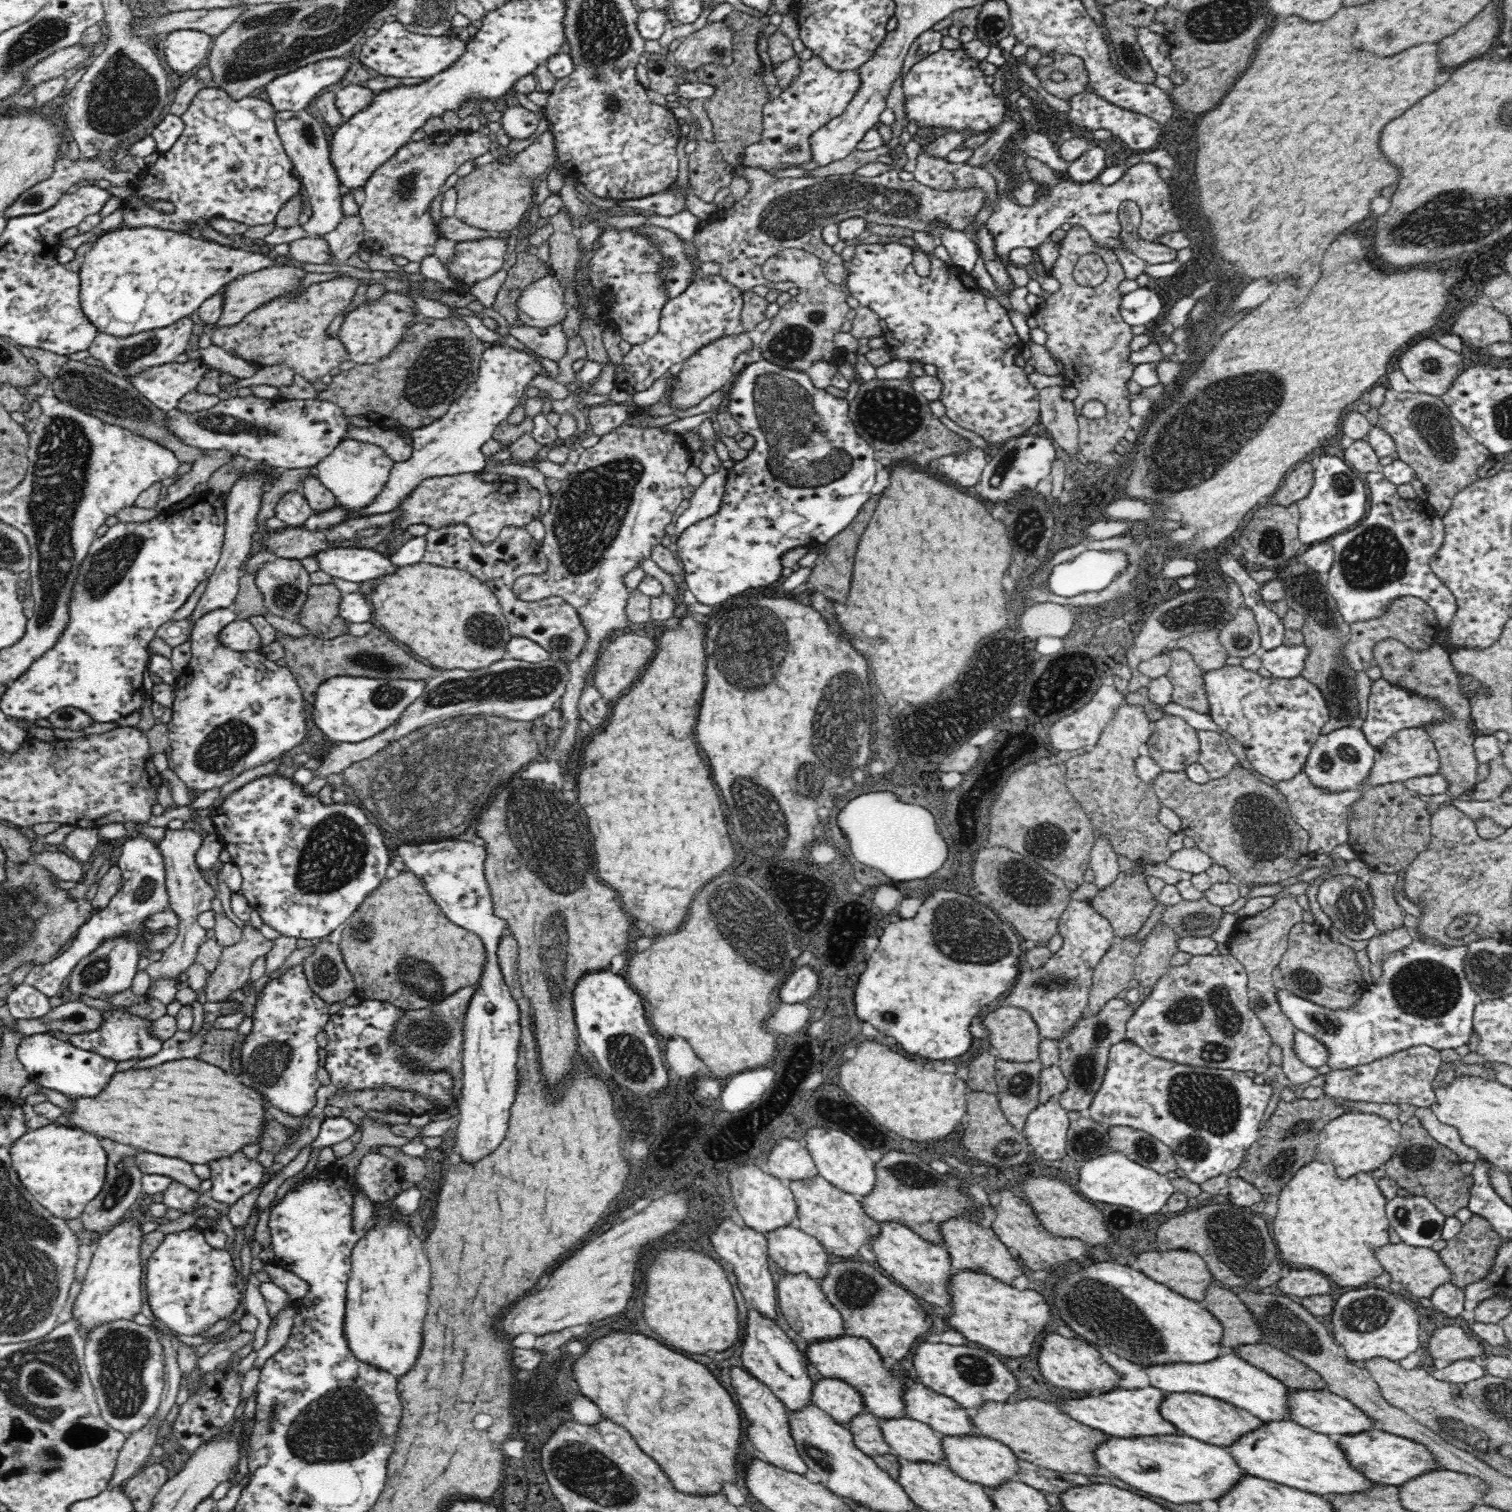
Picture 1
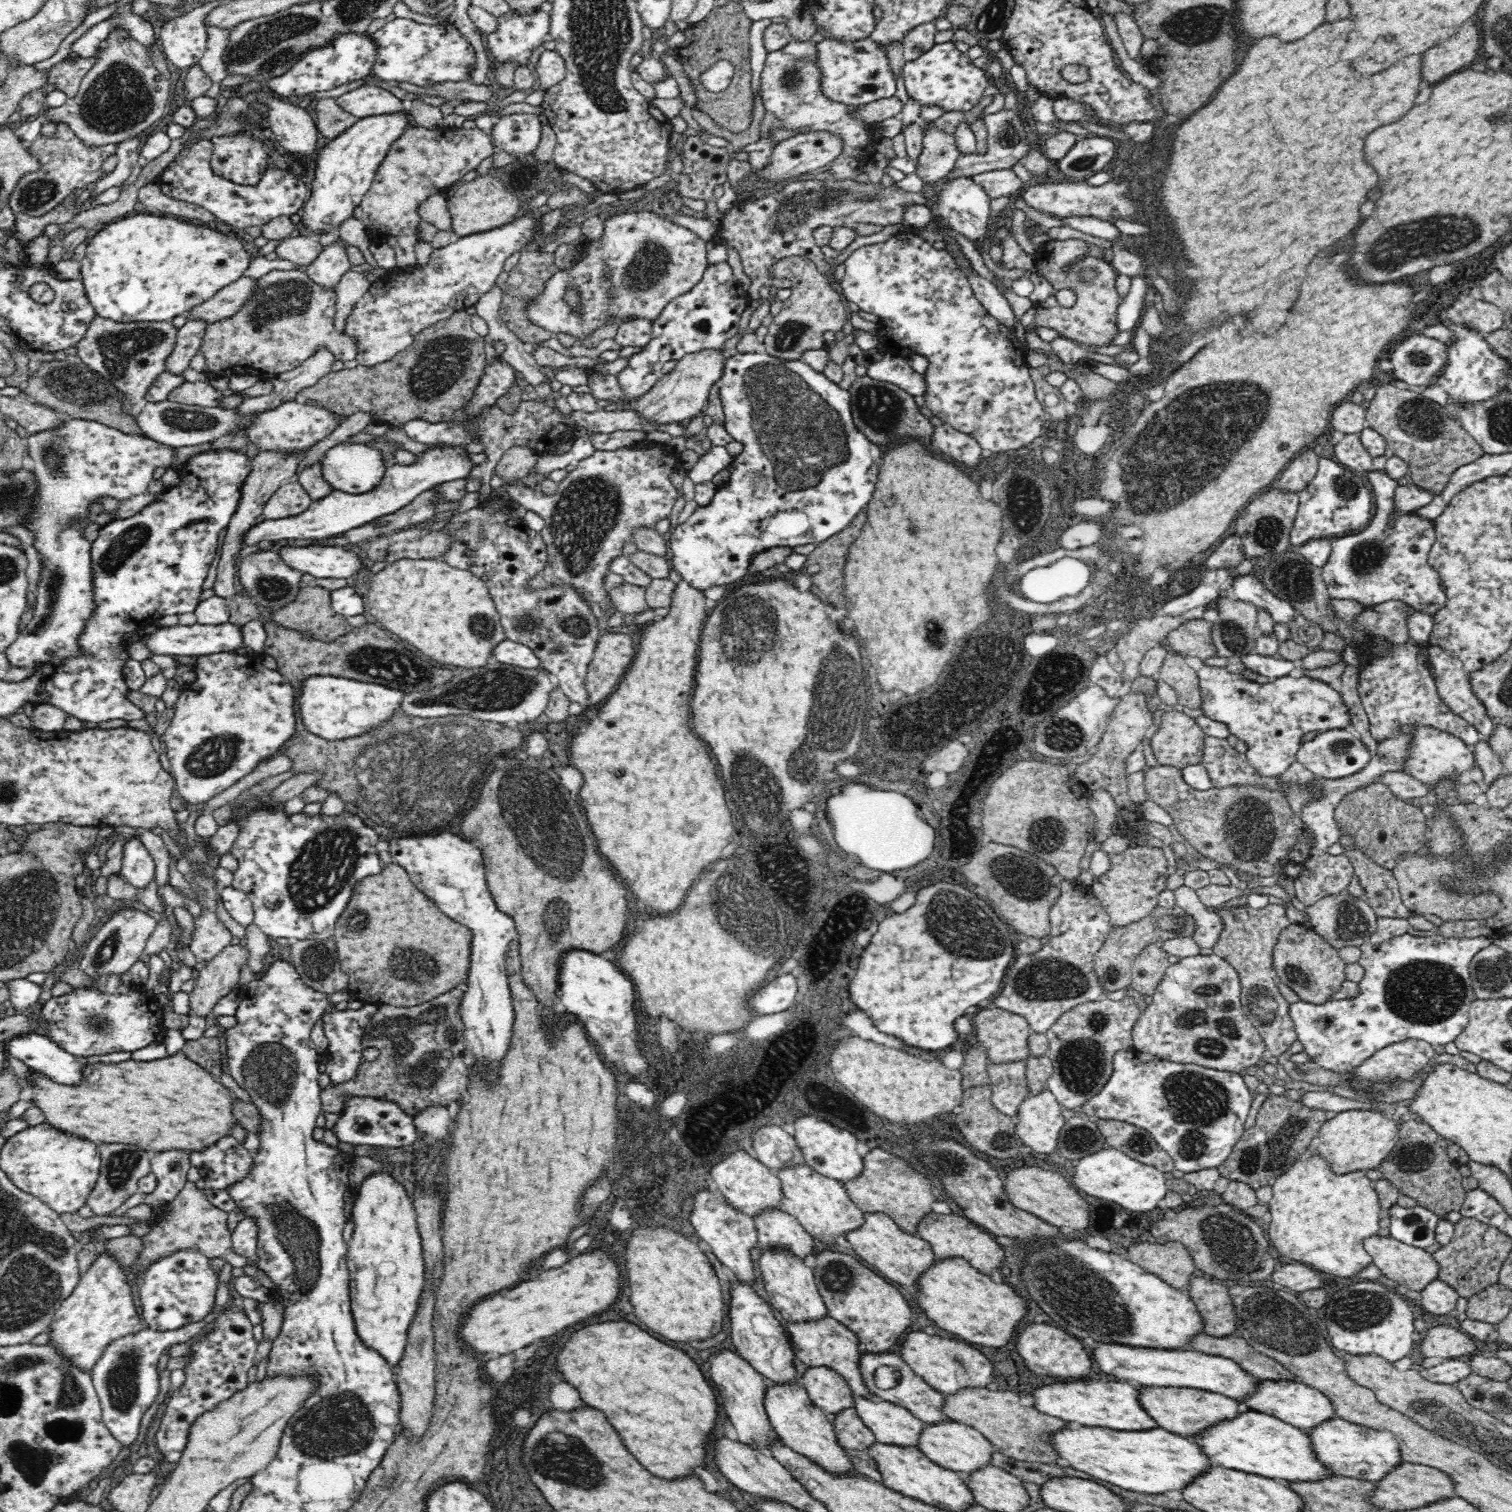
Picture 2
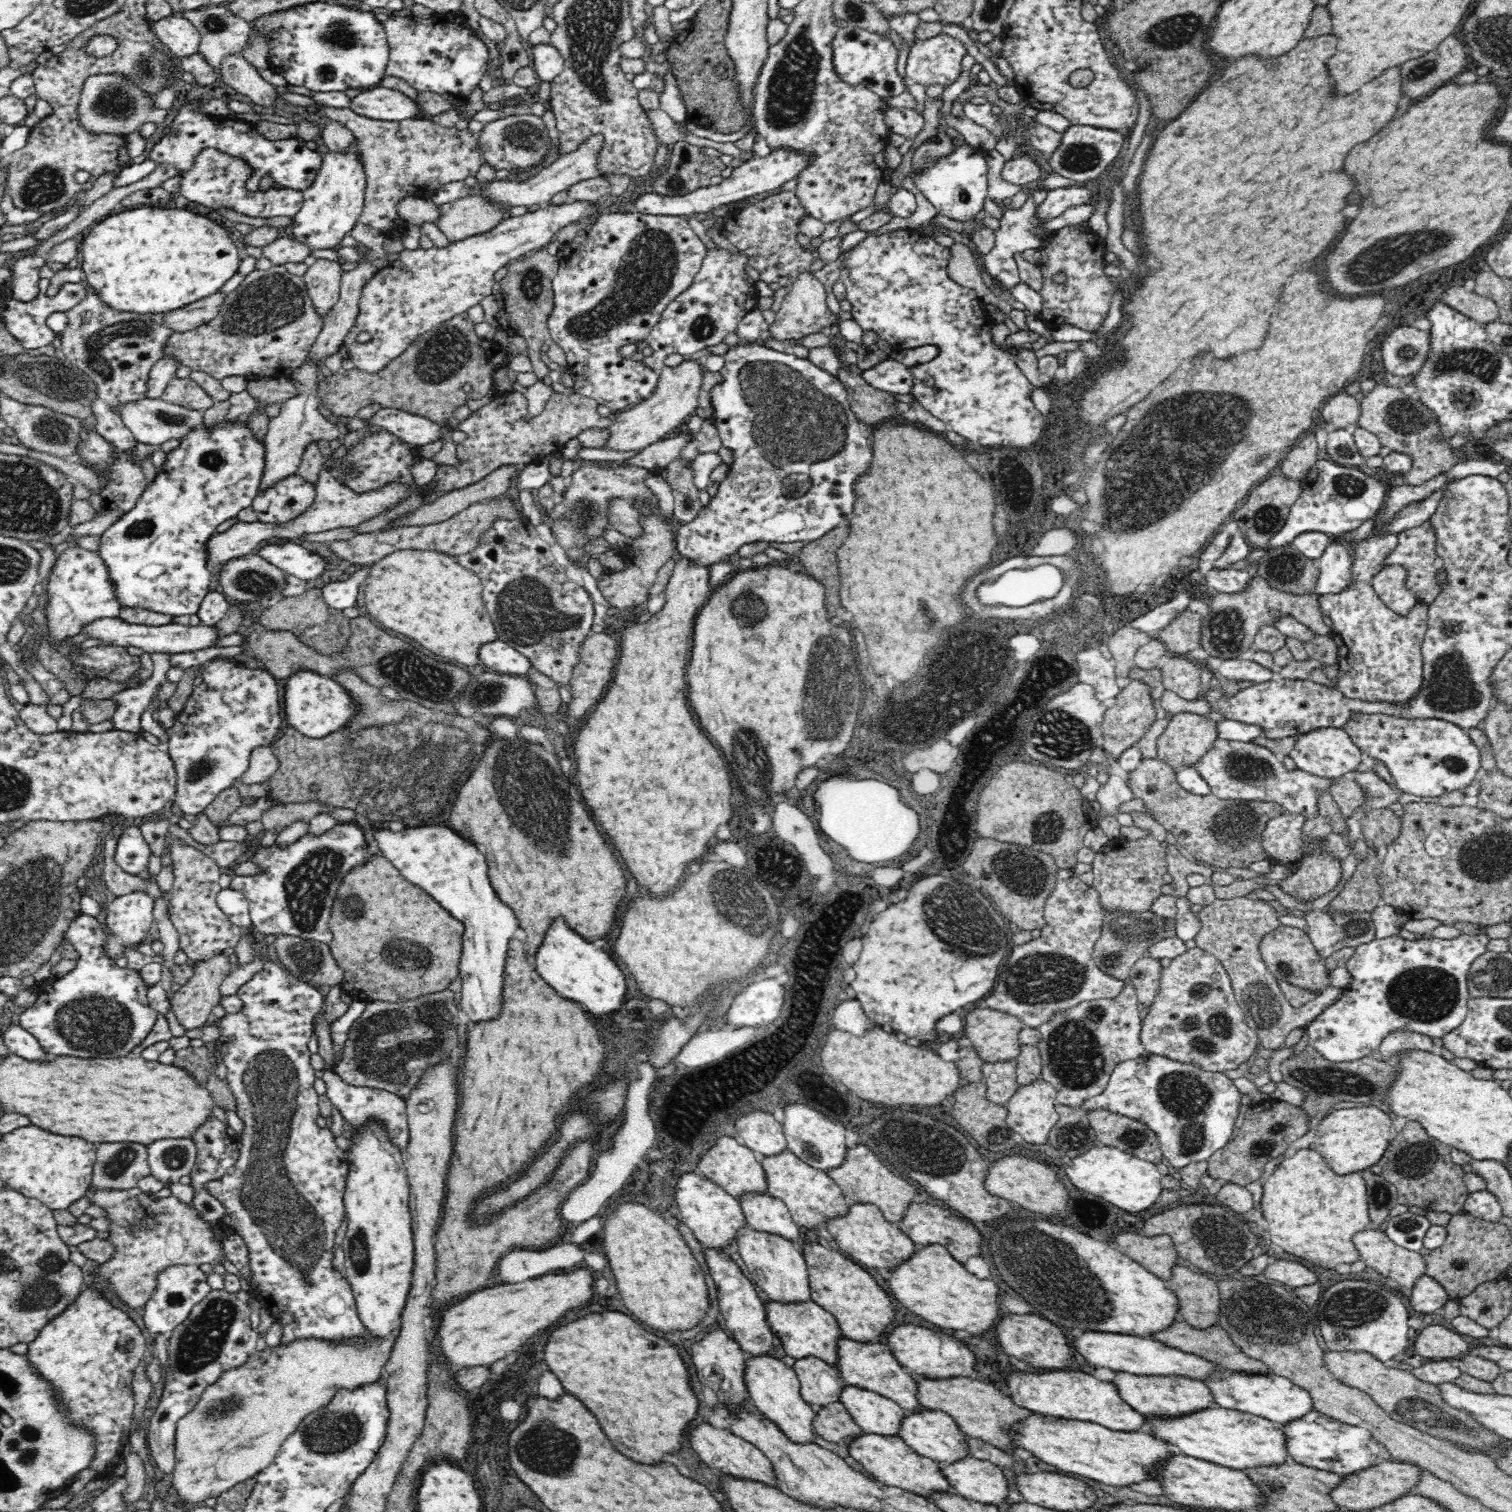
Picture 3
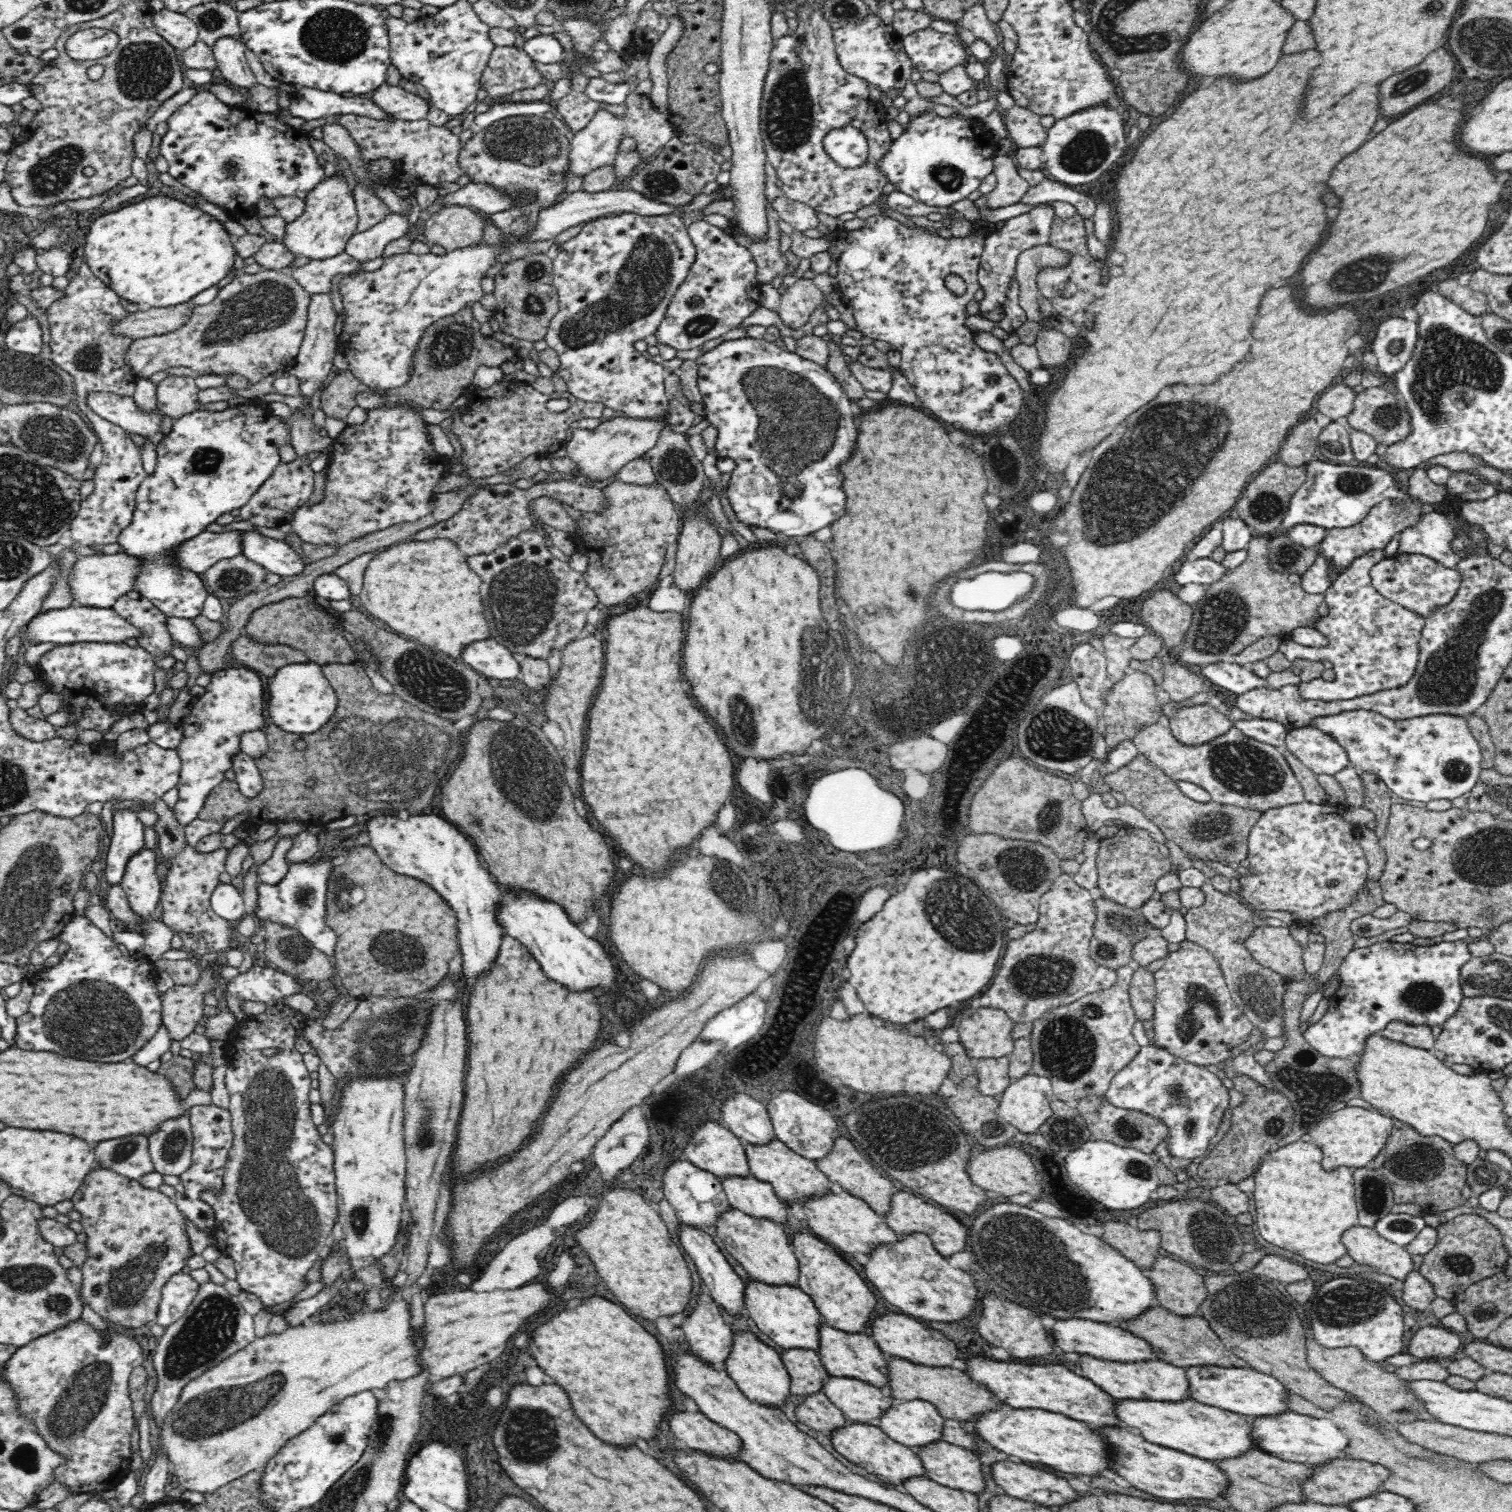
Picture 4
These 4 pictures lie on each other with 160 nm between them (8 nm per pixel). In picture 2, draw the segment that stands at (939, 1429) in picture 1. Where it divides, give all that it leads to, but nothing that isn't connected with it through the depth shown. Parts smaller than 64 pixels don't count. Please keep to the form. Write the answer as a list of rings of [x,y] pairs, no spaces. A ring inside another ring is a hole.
[[[892,1352],[863,1353],[862,1360],[860,1360],[860,1371],[864,1376],[866,1387],[878,1398],[906,1408],[923,1423],[942,1424],[950,1419],[944,1413],[946,1395],[932,1388],[923,1378],[920,1378],[912,1367],[904,1362],[900,1354]]]

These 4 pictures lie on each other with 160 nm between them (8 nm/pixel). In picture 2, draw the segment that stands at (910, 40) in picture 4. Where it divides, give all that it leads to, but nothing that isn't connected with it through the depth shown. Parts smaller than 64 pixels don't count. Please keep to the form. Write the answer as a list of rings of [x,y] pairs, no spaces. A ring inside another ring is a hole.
[[[954,42],[936,44],[920,58],[904,65],[902,76],[907,96],[920,106],[938,106],[944,112],[970,114],[991,90],[985,68],[977,68],[972,61],[966,53],[958,50]]]

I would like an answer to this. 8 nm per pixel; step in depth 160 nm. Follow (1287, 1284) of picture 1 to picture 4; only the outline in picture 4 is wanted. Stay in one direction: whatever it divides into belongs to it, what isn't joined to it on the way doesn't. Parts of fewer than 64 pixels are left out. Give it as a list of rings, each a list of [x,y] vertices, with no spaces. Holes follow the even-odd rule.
[[[1264,1256],[1251,1271],[1263,1278],[1270,1278],[1274,1282],[1292,1284],[1294,1282],[1300,1282],[1308,1278],[1308,1272],[1292,1262],[1292,1260],[1286,1260],[1286,1258],[1280,1258],[1280,1256]]]

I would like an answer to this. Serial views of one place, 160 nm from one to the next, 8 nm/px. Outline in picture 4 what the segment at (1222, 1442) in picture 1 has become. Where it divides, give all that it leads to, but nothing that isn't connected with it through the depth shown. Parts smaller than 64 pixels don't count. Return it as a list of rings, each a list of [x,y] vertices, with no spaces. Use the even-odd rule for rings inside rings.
[[[1092,1355],[1078,1356],[1075,1364],[1083,1377],[1088,1377],[1115,1399],[1162,1400],[1176,1403],[1188,1399],[1188,1379],[1185,1367],[1177,1367],[1160,1359],[1142,1360],[1140,1363],[1125,1363],[1117,1360],[1102,1360]]]

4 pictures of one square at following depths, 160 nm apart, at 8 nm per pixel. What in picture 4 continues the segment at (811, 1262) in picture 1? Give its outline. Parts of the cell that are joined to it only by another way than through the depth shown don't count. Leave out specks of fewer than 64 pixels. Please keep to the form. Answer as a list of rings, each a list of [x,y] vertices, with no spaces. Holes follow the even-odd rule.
[[[754,1175],[722,1176],[720,1177],[720,1184],[722,1184],[726,1198],[731,1206],[741,1210],[744,1214],[755,1216],[756,1218],[767,1217],[777,1223],[792,1220],[789,1208],[784,1205],[784,1202],[780,1202],[779,1196],[774,1192],[772,1185],[763,1182],[763,1180],[758,1180]]]

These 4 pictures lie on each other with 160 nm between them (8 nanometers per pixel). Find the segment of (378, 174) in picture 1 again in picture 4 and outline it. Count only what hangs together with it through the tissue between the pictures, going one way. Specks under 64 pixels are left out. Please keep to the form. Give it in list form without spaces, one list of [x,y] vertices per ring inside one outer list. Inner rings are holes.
[[[341,115],[338,122],[348,130],[354,142],[362,149],[362,158],[366,162],[384,157],[394,161],[396,168],[400,168],[402,162],[402,172],[406,172],[405,182],[437,187],[442,182],[454,182],[462,176],[459,164],[462,144],[458,136],[454,136],[444,127],[430,124],[427,118],[415,121],[386,121],[366,116]],[[356,185],[354,192],[356,197],[356,212],[358,212],[356,233],[372,228],[372,226],[384,220],[384,216],[390,214],[389,206],[386,206],[386,203],[378,199],[370,189],[366,189],[362,185]]]

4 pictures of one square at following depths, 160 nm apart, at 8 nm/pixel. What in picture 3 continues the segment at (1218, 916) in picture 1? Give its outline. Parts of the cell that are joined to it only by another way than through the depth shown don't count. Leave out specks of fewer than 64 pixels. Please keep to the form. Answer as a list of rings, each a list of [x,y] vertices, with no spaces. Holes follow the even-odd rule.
[[[1154,911],[1130,912],[1128,914],[1113,914],[1104,912],[1102,935],[1097,940],[1093,956],[1098,968],[1108,977],[1122,982],[1129,979],[1132,965],[1166,936],[1176,937],[1176,917],[1160,917]]]

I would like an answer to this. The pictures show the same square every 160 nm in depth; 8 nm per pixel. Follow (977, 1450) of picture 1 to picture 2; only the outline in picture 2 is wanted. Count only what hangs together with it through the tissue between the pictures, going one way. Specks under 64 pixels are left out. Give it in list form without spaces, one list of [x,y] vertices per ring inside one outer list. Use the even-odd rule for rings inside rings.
[[[951,1419],[942,1424],[927,1424],[920,1436],[918,1448],[939,1466],[964,1476],[992,1467],[993,1454],[997,1452],[994,1443],[984,1433]]]

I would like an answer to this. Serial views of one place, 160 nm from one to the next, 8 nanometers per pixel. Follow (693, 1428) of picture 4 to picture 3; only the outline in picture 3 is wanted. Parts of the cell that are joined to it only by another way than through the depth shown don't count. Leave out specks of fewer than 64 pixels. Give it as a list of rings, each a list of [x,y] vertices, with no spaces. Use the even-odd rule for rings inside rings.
[[[702,1424],[696,1428],[696,1436],[692,1436],[692,1446],[700,1454],[700,1458],[712,1468],[718,1470],[720,1476],[732,1477],[738,1481],[754,1481],[766,1487],[780,1490],[779,1477],[772,1462],[761,1452],[755,1444],[732,1434],[726,1429],[717,1428],[711,1424]]]

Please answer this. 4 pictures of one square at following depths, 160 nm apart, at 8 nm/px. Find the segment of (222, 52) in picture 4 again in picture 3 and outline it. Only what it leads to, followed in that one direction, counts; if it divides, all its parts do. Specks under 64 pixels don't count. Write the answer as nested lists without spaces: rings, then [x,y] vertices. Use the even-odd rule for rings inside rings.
[[[238,54],[230,56],[222,64],[224,83],[237,92],[248,96],[253,104],[276,108],[278,110],[278,94],[272,84],[263,80],[258,69],[250,66],[246,59]]]

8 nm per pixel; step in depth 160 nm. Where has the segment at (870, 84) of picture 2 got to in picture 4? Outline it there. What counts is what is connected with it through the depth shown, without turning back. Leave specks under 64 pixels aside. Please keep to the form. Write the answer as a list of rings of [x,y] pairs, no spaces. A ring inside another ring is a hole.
[[[869,10],[869,16],[858,23],[838,26],[835,31],[835,46],[839,63],[848,75],[870,82],[878,90],[905,88],[911,79],[912,63],[904,51],[903,37],[891,25],[886,25],[879,16]]]

